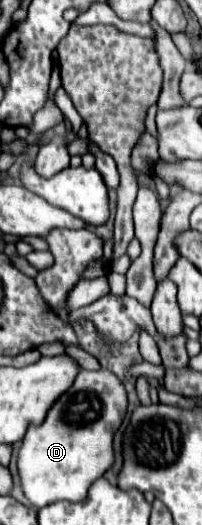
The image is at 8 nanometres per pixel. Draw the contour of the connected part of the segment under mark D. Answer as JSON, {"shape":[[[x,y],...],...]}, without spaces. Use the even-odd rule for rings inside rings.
{"shape":[[[81,369],[75,383],[51,405],[41,425],[31,425],[17,455],[21,489],[35,509],[55,501],[83,501],[93,481],[113,465],[113,435],[127,413],[125,387],[107,369]]]}

